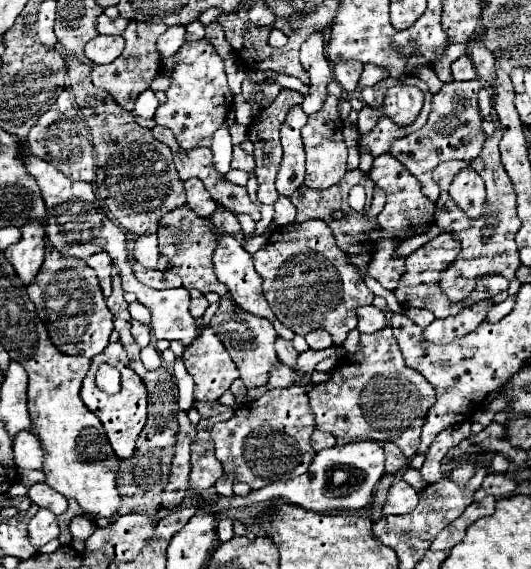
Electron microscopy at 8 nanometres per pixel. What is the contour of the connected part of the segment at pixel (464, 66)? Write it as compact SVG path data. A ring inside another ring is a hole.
M463 56L463 58L459 58L459 60L453 64L453 78L455 78L455 80L473 80L473 78L477 78L475 68L473 68L469 56Z

